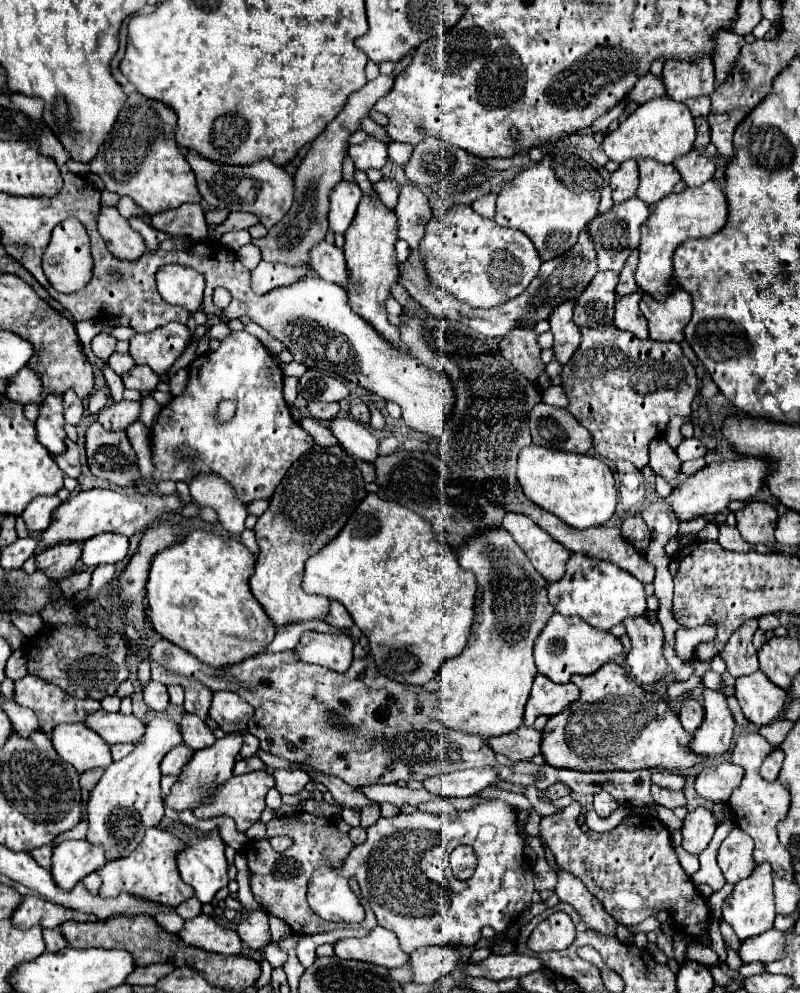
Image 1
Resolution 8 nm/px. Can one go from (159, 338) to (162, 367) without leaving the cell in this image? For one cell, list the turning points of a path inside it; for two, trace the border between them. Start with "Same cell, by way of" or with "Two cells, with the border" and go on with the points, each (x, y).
Same cell, by way of (157, 355)

